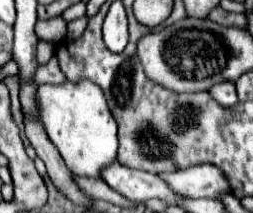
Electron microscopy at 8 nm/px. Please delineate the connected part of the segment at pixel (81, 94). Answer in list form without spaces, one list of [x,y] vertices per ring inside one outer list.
[[[89,79],[79,83],[39,85],[37,87],[37,111],[23,115],[37,119],[47,139],[57,147],[65,165],[79,177],[101,177],[101,169],[115,161],[117,155],[117,123],[105,103],[101,87],[95,87]]]

